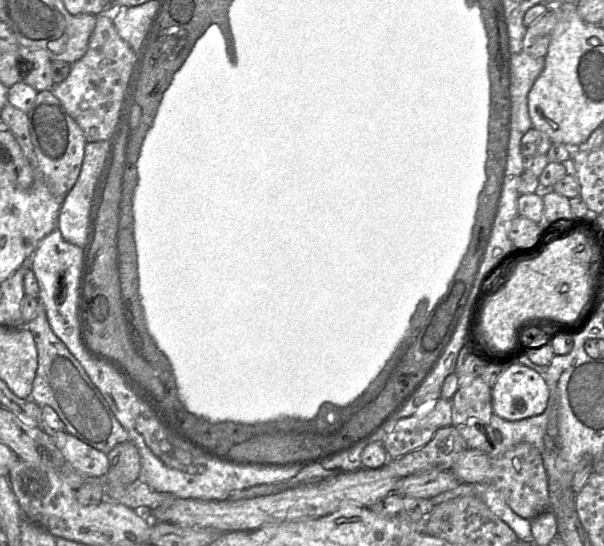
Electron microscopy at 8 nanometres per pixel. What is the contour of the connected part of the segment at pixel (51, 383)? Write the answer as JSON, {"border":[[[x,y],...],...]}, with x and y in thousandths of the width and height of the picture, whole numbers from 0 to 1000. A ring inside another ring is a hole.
{"border":[[[66,549],[60,577],[41,597],[56,617],[63,659],[50,731],[65,744],[84,745],[108,777],[109,791],[174,832],[192,815],[217,808],[215,797],[195,773],[132,663],[86,606]]]}

